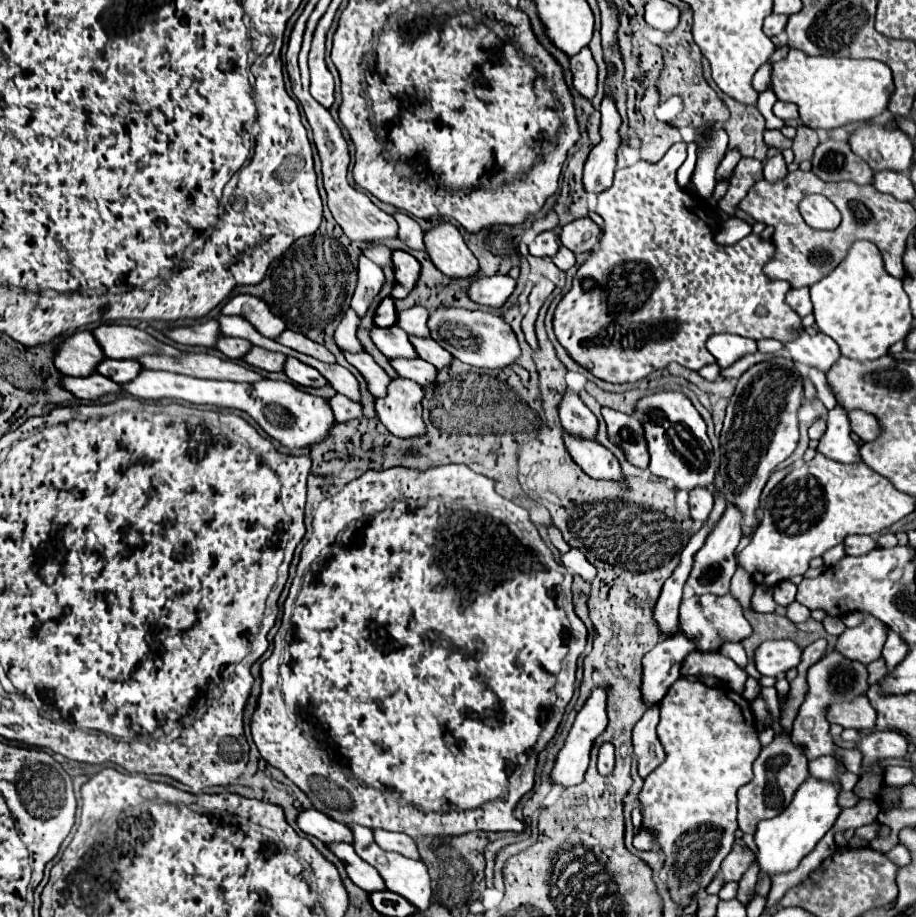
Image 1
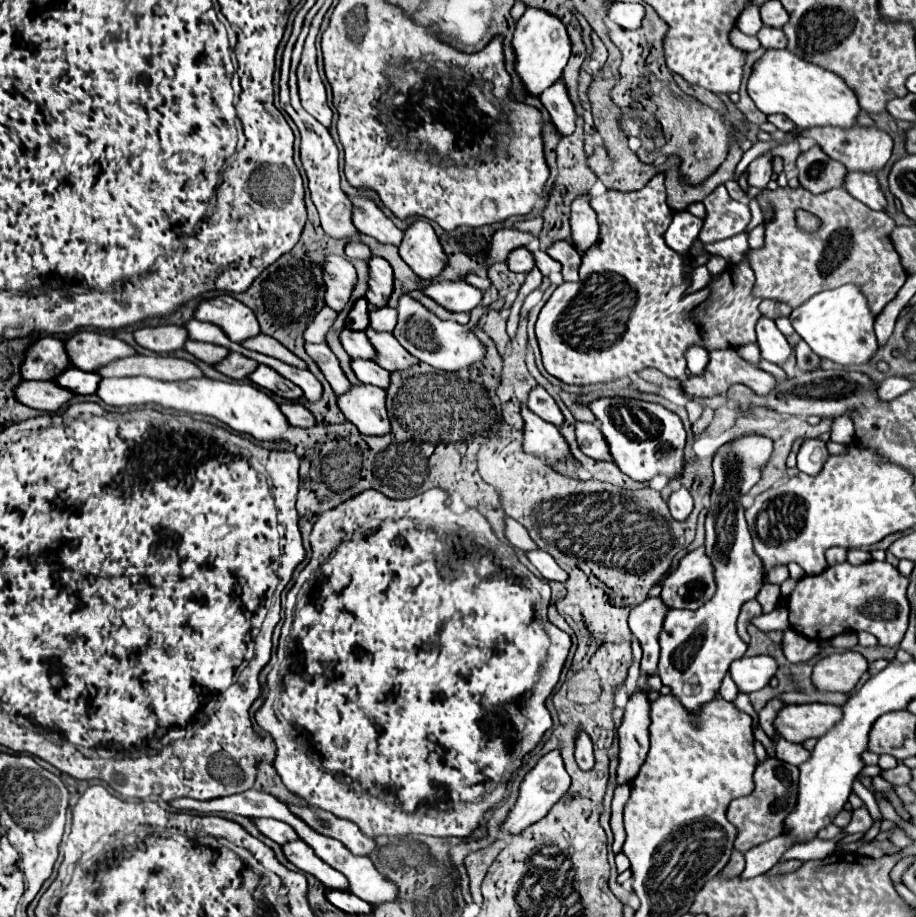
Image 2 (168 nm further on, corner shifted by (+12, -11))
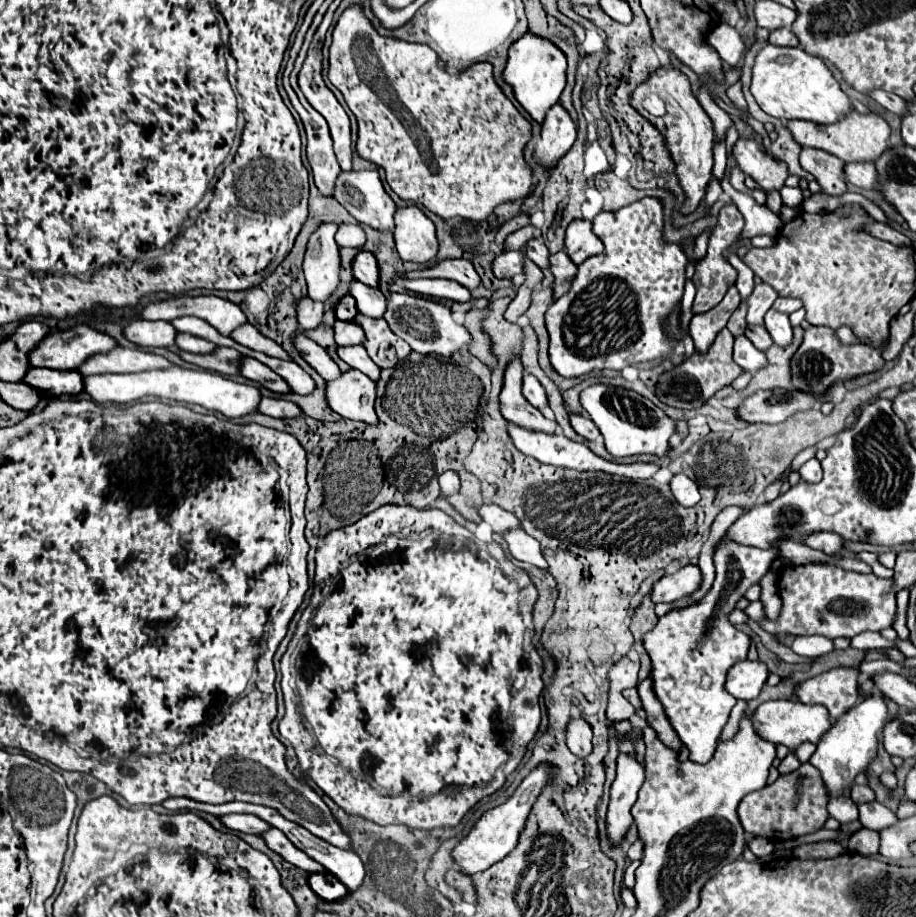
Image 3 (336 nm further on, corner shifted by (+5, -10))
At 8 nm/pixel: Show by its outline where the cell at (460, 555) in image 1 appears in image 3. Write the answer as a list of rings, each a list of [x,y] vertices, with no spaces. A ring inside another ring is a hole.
[[[387,503],[373,513],[363,515],[357,523],[327,533],[317,549],[315,561],[317,571],[311,606],[302,612],[289,648],[281,659],[285,715],[279,723],[279,733],[295,747],[303,777],[311,779],[345,813],[359,815],[377,825],[407,825],[411,829],[457,827],[467,811],[505,785],[505,777],[517,769],[527,751],[527,743],[539,729],[541,711],[537,699],[543,691],[541,675],[545,669],[543,659],[533,645],[535,629],[531,623],[531,611],[535,595],[525,595],[537,593],[537,587],[527,571],[517,569],[513,561],[505,557],[499,543],[479,541],[469,529],[459,525],[441,509],[417,509],[413,505]]]

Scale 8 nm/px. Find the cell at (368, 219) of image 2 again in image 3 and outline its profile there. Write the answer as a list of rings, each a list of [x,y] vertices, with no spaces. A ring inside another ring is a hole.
[[[377,169],[367,171],[343,171],[343,175],[337,177],[335,183],[335,195],[333,195],[359,223],[365,223],[377,231],[389,231],[395,229],[395,201],[385,193]]]

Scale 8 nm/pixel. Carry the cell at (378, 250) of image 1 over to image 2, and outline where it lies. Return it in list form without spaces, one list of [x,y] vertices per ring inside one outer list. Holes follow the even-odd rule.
[[[350,240],[350,242],[346,242],[344,254],[346,254],[348,258],[362,258],[362,260],[368,260],[368,258],[370,258],[368,246],[366,246],[364,242],[360,242],[360,240]]]

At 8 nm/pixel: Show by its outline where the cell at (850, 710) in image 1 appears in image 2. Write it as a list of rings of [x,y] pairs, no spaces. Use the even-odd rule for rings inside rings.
[[[784,704],[774,718],[774,728],[784,740],[802,744],[808,738],[824,736],[824,732],[828,732],[836,720],[840,720],[840,708],[832,704]]]

